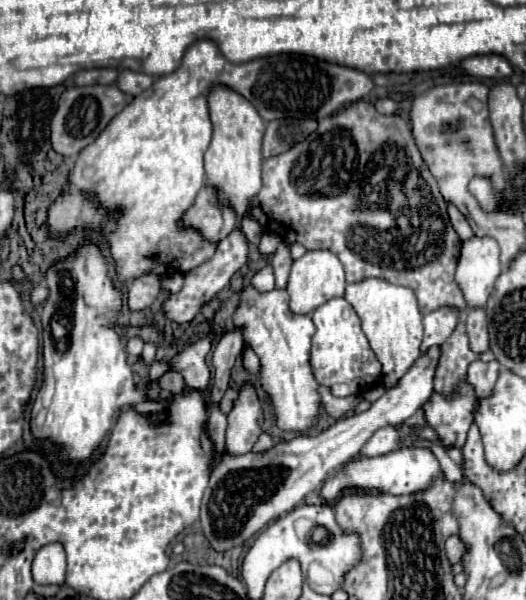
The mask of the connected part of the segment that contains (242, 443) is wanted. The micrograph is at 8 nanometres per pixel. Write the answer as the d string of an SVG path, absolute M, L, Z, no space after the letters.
M242 384L238 390L238 398L234 400L234 408L228 414L228 430L226 430L226 450L230 454L250 452L262 434L264 412L254 384Z

